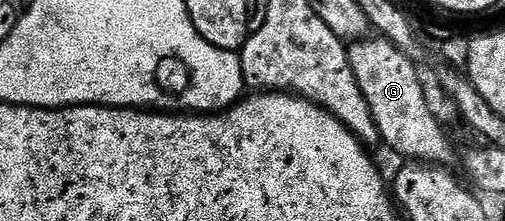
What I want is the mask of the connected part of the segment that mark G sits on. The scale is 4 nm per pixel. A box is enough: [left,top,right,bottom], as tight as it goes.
[346,36,454,167]

